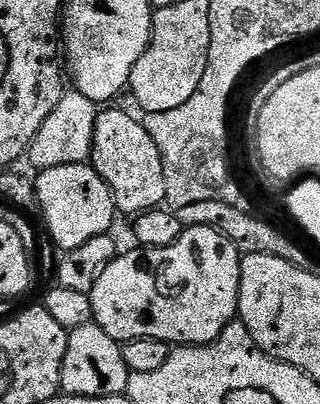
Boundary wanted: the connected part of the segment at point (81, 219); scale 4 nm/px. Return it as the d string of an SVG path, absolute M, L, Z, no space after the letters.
M87 162L61 164L57 168L38 171L34 179L39 201L38 213L43 213L43 222L51 233L60 251L81 248L85 240L108 233L117 219L113 192L109 184Z

